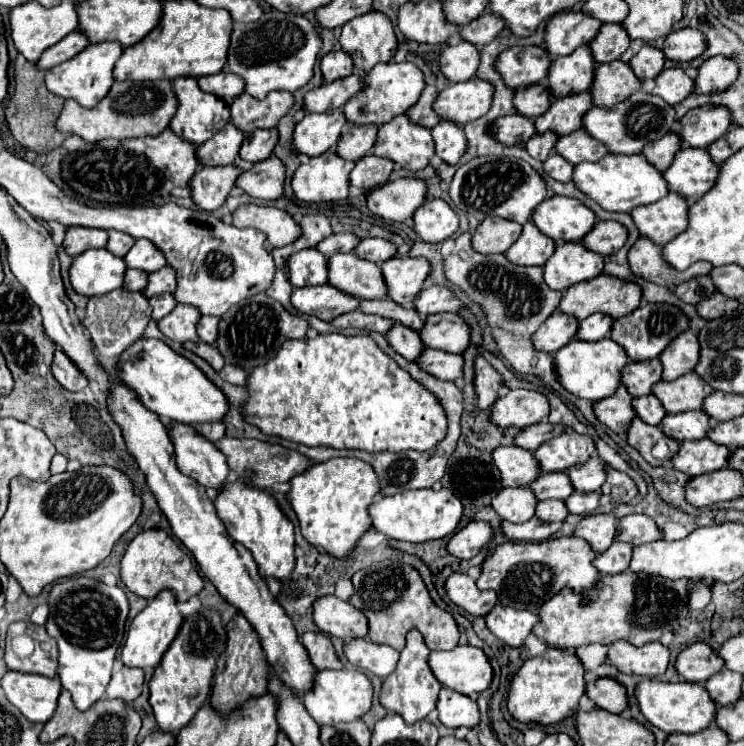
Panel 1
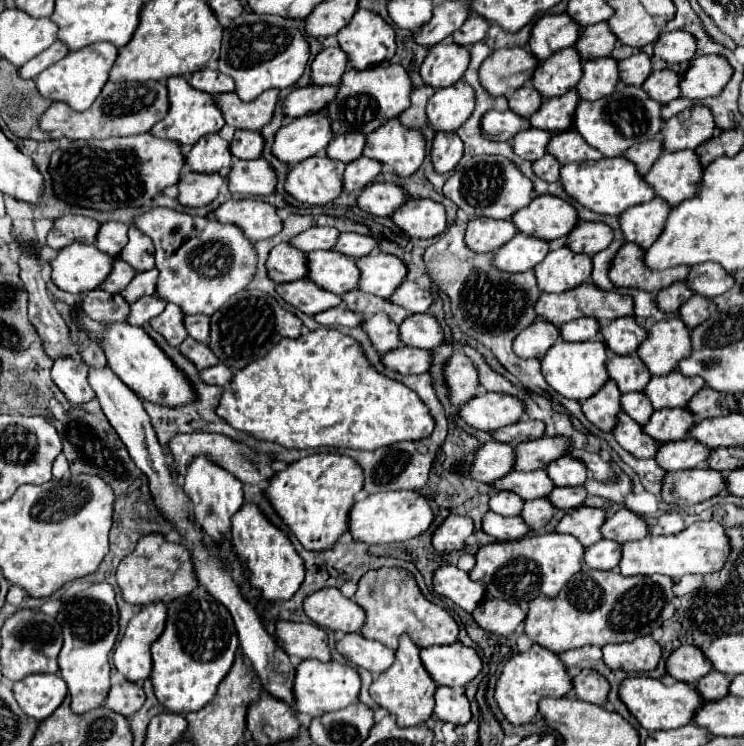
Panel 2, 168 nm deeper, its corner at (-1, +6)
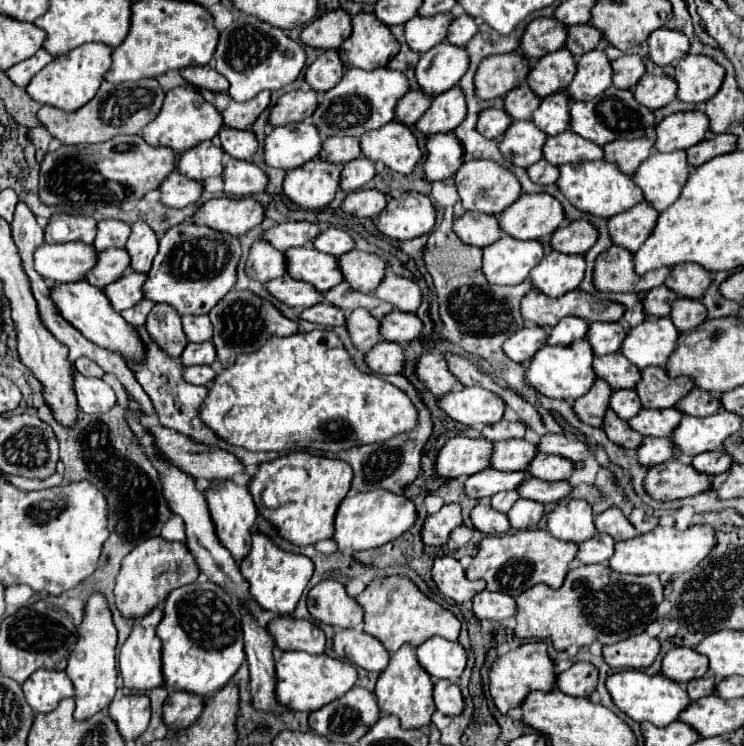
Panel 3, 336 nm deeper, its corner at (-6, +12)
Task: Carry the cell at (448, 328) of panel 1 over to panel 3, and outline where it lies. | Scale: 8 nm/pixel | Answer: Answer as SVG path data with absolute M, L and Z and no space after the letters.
M400 310L390 312L390 316L380 318L380 336L382 340L396 342L396 344L408 344L410 340L418 338L422 330L422 322L416 314L406 314Z

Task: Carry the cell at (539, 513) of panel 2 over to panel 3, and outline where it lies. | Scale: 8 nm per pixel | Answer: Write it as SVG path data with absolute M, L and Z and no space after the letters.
M520 498L520 500L516 500L514 508L510 508L510 512L508 512L510 526L512 526L514 530L526 530L526 528L532 528L532 526L538 524L542 512L544 512L544 506L542 506L540 502Z

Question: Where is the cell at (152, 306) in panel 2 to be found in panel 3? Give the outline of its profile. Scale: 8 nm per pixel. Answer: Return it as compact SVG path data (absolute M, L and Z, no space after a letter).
M140 300L134 308L128 308L128 310L124 310L122 312L122 318L126 318L126 322L128 324L132 324L134 328L138 328L138 326L142 326L144 322L146 322L146 316L148 316L148 312L152 310L152 302L150 300Z

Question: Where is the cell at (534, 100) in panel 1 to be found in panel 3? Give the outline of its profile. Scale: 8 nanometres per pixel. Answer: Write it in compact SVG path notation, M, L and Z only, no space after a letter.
M520 84L504 96L504 108L512 120L528 120L538 106L540 98L534 92L530 92L526 84Z

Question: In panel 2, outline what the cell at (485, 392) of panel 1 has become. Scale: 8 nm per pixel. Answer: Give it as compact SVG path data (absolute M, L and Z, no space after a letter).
M461 350L451 356L445 368L445 378L449 384L449 398L455 406L463 406L463 402L469 402L469 398L473 398L473 394L477 394L481 386L477 366Z

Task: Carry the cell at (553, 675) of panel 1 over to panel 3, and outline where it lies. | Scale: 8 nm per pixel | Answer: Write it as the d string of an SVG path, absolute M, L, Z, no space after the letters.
M528 642L518 646L516 650L510 650L504 656L498 656L490 670L490 696L494 700L494 706L502 714L506 714L510 708L520 706L530 692L534 690L550 692L554 684L556 684L556 672L544 642Z

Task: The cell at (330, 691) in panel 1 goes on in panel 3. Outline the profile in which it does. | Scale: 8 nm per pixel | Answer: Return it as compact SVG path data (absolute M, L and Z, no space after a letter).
M284 652L276 662L276 700L288 710L314 712L346 694L356 684L356 678L356 670L348 662L326 654L312 656L306 652Z

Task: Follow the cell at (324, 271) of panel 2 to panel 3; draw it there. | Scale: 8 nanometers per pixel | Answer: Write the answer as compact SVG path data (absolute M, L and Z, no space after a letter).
M302 246L302 248L288 248L284 252L284 258L288 276L312 284L322 294L342 282L338 260L330 254Z

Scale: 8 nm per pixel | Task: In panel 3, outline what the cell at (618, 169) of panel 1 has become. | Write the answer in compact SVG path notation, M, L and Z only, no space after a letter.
M606 160L564 164L560 166L560 178L556 184L574 208L578 208L580 212L592 214L592 216L600 216L600 218L610 218L614 214L626 212L628 208L642 202L642 190L634 184L634 180L622 174L616 168L616 164L606 162Z

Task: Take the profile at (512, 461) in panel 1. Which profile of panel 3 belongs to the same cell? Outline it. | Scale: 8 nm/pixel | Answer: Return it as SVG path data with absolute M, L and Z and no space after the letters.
M454 436L442 446L442 450L438 450L434 472L442 478L468 478L484 468L490 468L492 446L494 444L490 440Z

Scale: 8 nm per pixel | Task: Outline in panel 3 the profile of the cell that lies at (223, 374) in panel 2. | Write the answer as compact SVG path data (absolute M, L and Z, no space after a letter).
M188 366L188 368L184 368L182 376L184 376L184 380L190 382L190 384L208 386L208 384L214 380L216 372L214 372L210 366Z

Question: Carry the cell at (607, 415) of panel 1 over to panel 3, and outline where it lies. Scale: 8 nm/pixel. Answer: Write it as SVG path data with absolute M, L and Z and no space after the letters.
M594 380L592 388L582 398L576 398L572 404L576 418L582 420L584 424L600 426L604 412L608 410L610 394L612 394L612 390L604 380Z

